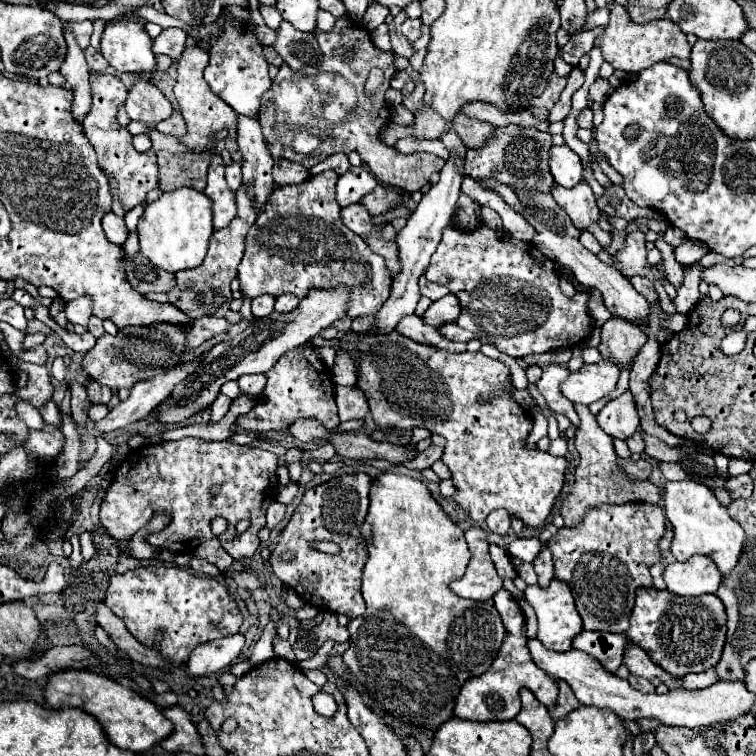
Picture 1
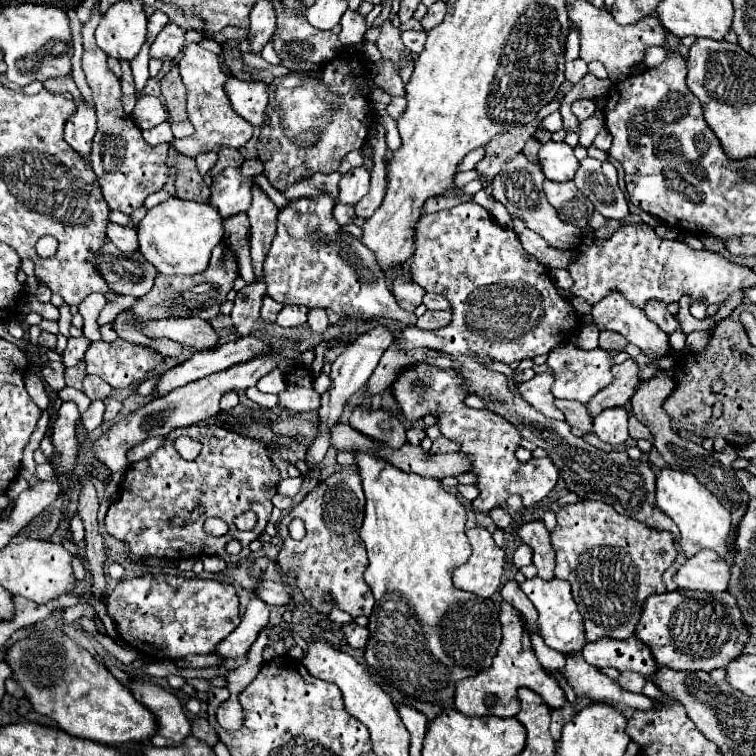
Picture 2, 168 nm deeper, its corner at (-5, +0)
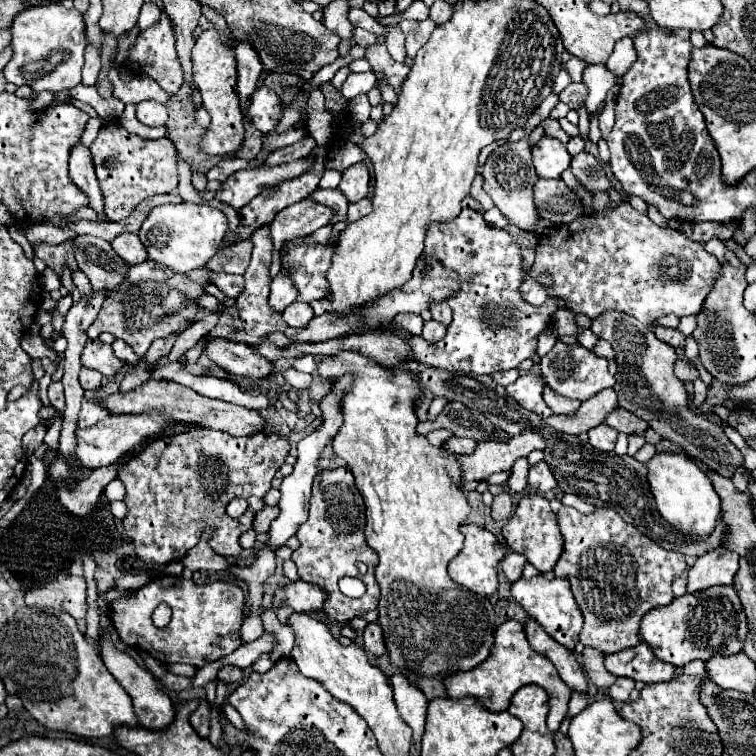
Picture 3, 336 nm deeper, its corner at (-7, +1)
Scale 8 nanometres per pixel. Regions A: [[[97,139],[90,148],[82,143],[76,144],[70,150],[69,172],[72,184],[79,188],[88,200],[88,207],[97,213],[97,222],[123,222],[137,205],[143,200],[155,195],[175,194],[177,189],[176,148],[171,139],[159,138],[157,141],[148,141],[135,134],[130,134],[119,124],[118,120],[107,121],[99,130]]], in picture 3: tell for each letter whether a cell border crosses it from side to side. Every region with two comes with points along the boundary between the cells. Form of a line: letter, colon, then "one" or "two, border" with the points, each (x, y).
A: two, border (90, 148), (91, 163), (103, 198), (103, 208), (109, 220)

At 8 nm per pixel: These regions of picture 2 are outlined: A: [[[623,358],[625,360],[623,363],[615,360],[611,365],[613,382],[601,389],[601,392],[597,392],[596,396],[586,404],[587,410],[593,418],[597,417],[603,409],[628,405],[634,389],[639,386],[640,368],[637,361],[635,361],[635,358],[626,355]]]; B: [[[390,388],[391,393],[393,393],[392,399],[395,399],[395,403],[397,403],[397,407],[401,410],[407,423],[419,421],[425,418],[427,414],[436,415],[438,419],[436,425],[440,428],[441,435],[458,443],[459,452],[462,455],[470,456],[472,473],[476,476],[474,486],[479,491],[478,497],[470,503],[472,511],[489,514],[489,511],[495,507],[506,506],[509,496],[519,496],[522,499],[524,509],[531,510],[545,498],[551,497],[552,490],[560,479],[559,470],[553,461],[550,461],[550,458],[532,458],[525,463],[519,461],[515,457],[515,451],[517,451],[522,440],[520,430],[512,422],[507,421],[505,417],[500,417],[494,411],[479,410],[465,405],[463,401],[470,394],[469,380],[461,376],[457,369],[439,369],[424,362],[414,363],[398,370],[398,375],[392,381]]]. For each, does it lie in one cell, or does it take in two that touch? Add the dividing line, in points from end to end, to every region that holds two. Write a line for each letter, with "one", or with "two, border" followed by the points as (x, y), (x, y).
A: one
B: one

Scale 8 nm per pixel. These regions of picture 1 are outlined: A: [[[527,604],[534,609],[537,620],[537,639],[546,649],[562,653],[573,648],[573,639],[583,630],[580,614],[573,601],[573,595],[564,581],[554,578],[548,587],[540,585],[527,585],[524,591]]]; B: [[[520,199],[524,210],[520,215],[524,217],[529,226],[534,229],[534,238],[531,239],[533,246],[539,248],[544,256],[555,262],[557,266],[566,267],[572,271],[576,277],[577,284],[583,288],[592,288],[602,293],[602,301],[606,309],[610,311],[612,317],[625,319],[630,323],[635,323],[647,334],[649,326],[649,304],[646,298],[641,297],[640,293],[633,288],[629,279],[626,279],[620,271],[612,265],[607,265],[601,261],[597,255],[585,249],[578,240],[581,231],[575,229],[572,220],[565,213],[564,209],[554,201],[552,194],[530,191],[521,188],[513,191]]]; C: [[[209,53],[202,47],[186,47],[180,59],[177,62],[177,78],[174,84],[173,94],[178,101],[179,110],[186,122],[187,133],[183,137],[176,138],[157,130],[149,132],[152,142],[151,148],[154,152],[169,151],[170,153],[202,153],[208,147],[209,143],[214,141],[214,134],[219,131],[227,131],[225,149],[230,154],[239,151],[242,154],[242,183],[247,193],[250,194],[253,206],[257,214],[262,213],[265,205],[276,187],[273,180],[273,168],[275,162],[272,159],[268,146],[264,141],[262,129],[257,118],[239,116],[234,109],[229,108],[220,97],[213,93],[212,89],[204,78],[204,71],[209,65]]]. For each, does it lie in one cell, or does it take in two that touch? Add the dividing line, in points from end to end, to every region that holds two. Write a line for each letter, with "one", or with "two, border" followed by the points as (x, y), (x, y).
A: one
B: one
C: two, border (238, 115), (235, 137), (238, 150)

